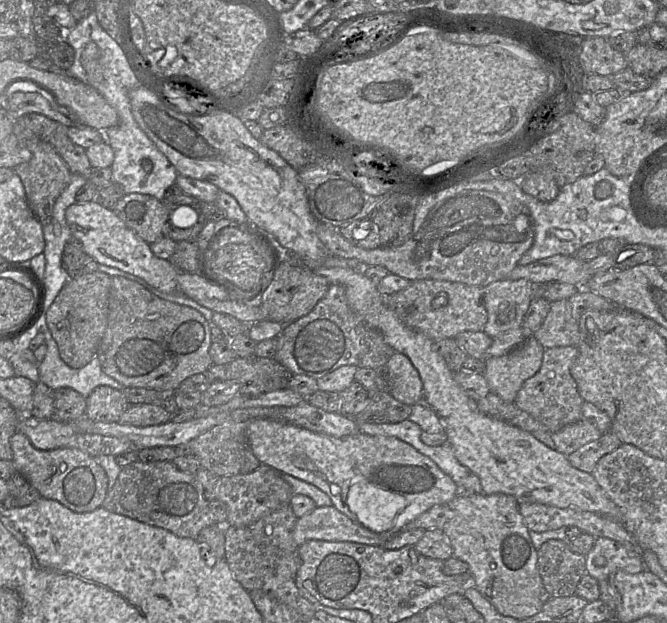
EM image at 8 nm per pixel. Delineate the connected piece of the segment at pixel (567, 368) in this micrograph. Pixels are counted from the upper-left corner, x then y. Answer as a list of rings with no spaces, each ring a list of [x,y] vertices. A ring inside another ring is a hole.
[[[575,346],[553,347],[544,350],[541,368],[527,379],[514,401],[515,405],[554,433],[581,419],[584,399],[578,392],[577,384],[571,375],[571,367],[579,356]]]

